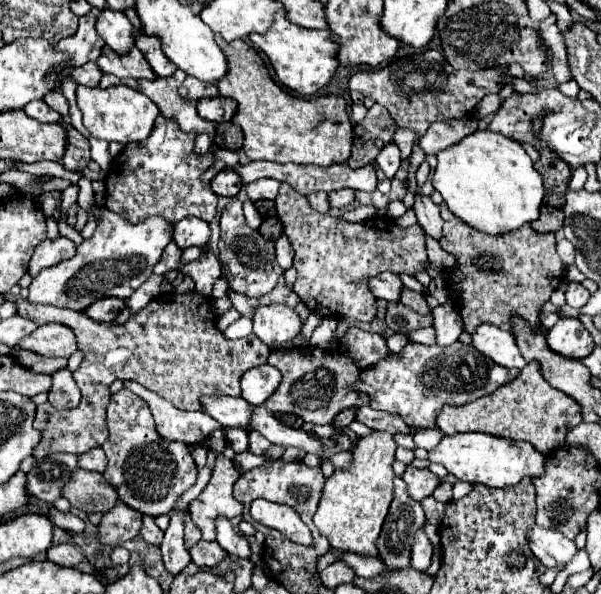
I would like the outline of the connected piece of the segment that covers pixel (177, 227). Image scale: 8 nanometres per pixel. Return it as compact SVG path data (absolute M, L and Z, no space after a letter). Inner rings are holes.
M184 218L174 224L174 242L180 248L206 246L210 240L210 224L200 218Z

